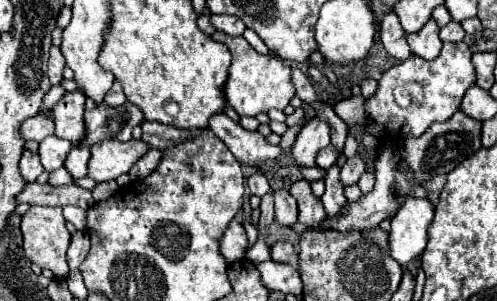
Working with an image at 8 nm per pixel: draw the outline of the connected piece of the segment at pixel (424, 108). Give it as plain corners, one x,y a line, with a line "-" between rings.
443,43
443,49
437,59
425,61
417,55
409,55
403,63
393,65
379,79
377,93
365,101
367,123
365,127
351,127
349,133
359,141
359,151
369,163
367,151
361,145
365,131
373,133
377,139
399,139
405,135
423,135
431,123
449,119
463,99
463,93
475,83
475,67
471,63
471,49
461,43

